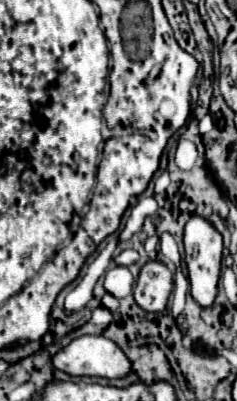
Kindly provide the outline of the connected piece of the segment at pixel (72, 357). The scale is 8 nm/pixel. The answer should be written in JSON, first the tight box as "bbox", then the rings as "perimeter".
{"bbox":[52,336,132,378],"perimeter":[[[80,336],[60,350],[52,364],[70,376],[124,378],[132,370],[128,356],[104,336]]]}

